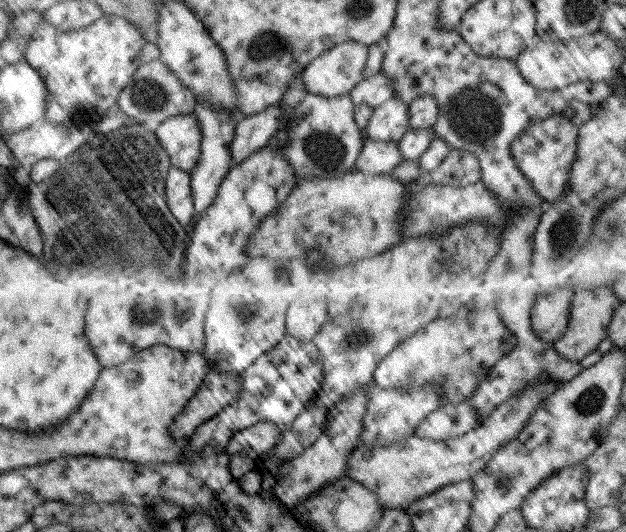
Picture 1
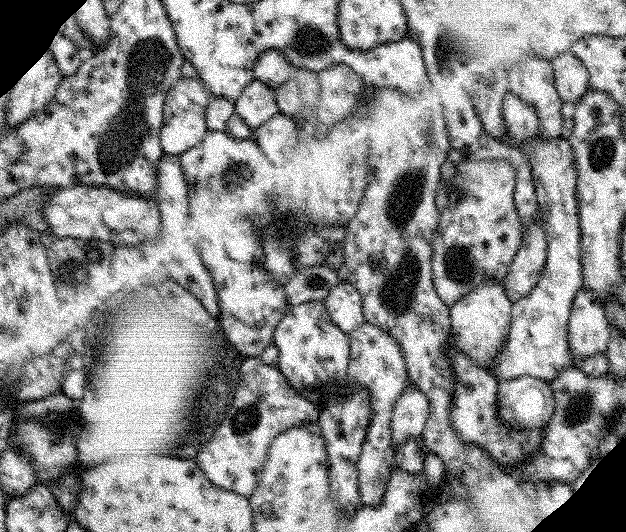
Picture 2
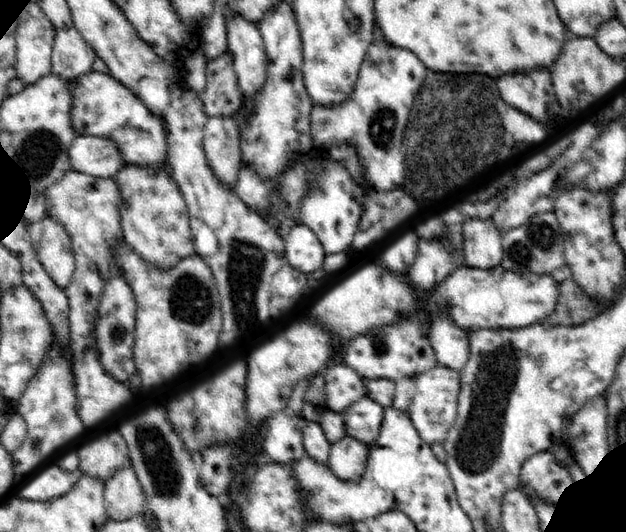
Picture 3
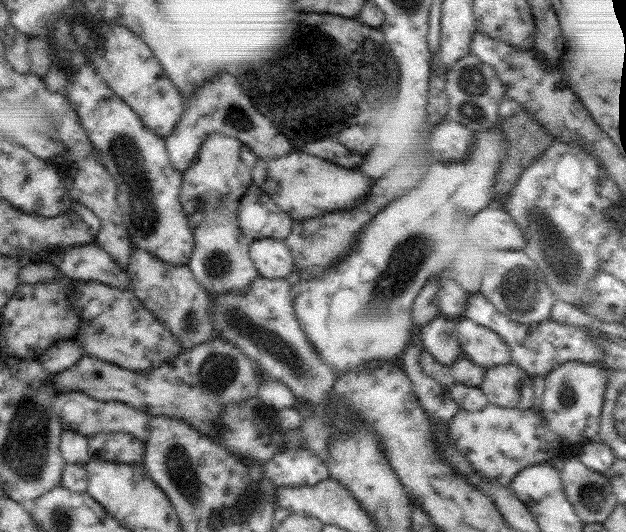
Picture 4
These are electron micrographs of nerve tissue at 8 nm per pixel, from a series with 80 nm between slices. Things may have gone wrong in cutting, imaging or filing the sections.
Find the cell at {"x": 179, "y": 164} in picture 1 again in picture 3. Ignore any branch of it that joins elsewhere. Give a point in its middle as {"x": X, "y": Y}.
{"x": 481, "y": 246}

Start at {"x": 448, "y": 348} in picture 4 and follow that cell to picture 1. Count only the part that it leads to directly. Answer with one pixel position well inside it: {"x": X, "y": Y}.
{"x": 378, "y": 158}

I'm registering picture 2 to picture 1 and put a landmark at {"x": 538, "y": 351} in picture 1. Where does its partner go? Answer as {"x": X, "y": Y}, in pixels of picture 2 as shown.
{"x": 529, "y": 158}

